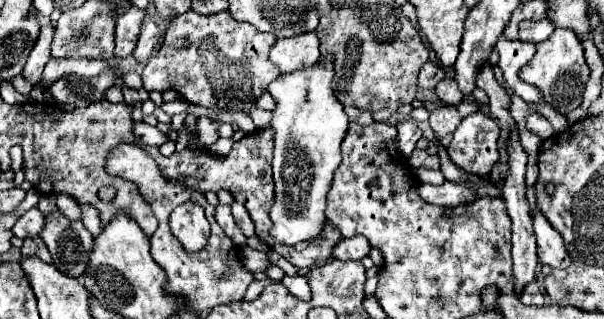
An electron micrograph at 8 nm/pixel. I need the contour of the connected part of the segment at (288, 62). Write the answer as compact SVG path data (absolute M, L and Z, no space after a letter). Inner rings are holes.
M304 33L296 37L278 39L270 49L270 61L282 71L290 73L304 65L312 65L320 57L320 41L316 33Z

